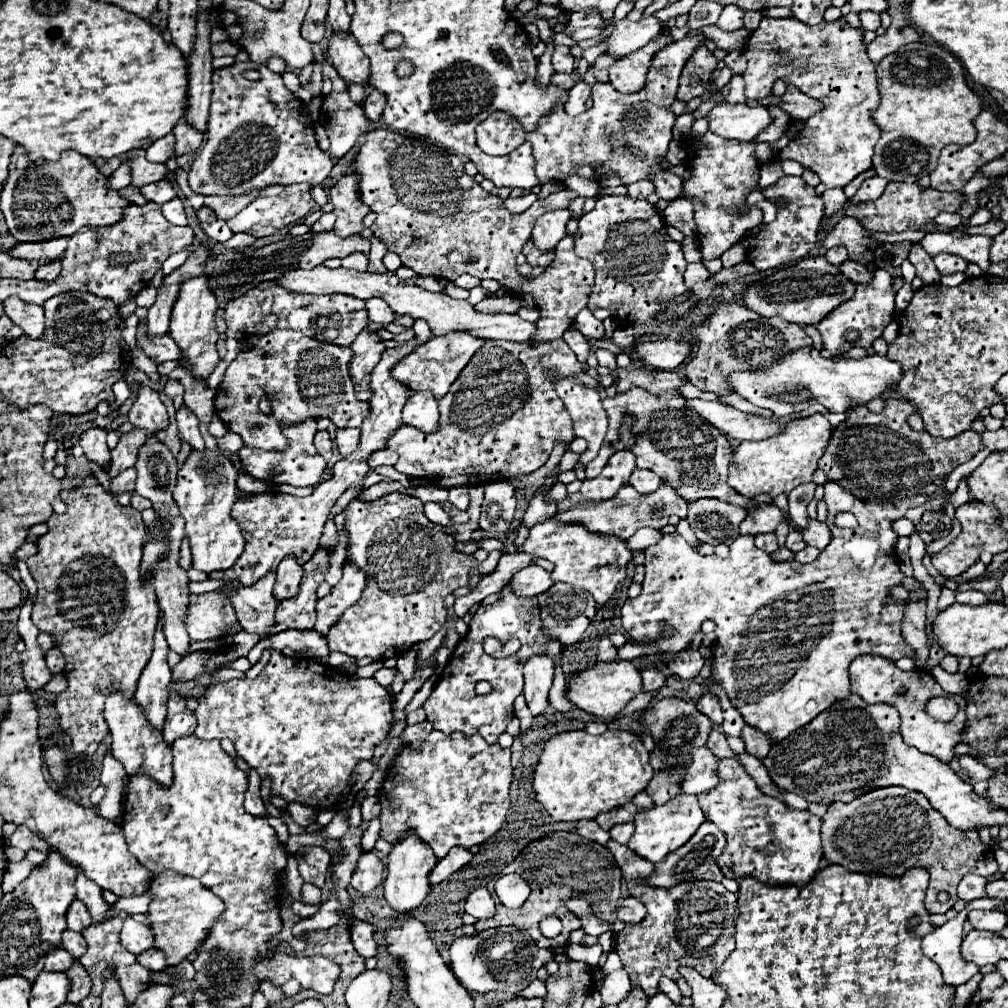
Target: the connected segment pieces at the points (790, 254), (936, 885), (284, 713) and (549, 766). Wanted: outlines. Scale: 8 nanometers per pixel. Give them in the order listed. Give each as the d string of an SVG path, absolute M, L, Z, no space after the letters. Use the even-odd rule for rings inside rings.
M784 175L766 193L768 193L770 201L780 201L780 207L778 207L776 221L768 223L766 229L754 237L752 247L748 251L748 261L760 271L776 269L776 267L782 267L782 265L788 265L796 259L806 257L810 253L810 249L816 245L818 227L824 217L822 199L816 197L814 187L806 185L800 177L786 177Z
M908 789L870 791L852 803L832 803L822 817L822 847L828 863L838 863L848 871L866 871L880 875L902 875L912 867L926 867L930 885L926 891L926 909L946 913L956 903L956 885L968 873L990 877L998 871L994 851L986 847L976 833L964 833L946 823L946 819L928 805L922 793ZM948 891L950 901L938 903L936 893Z
M272 651L270 661L258 677L230 679L206 689L194 711L198 719L194 735L210 741L220 739L224 731L234 743L238 757L256 769L260 777L272 779L272 793L314 807L316 811L334 809L334 805L342 801L342 793L350 783L354 767L360 761L372 761L374 749L388 739L392 701L392 693L374 677L362 679L358 675L344 675L310 657L286 657L280 651Z
M608 729L598 737L588 735L586 731L566 731L546 741L542 757L534 771L532 787L536 791L538 801L556 821L578 823L582 819L594 819L602 811L610 811L614 807L630 803L636 793L648 787L650 779L652 779L652 767L648 763L648 751L644 749L642 741L636 735L622 729Z

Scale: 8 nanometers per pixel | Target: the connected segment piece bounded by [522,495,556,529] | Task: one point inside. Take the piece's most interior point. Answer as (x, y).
(538, 511)

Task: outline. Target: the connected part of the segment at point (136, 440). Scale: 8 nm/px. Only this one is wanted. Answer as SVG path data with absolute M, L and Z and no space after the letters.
M132 427L130 431L120 435L120 441L116 445L116 449L112 451L112 461L110 461L110 477L116 477L120 471L134 467L136 457L138 457L138 449L142 447L142 443L146 443L146 431L142 431L140 427Z

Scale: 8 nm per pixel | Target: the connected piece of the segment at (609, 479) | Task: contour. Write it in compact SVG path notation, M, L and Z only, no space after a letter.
M624 449L614 453L598 477L584 479L582 489L578 493L566 495L566 499L558 503L558 511L568 511L570 507L582 505L586 501L612 499L618 493L618 489L630 481L634 467L636 467L636 457L632 451Z

